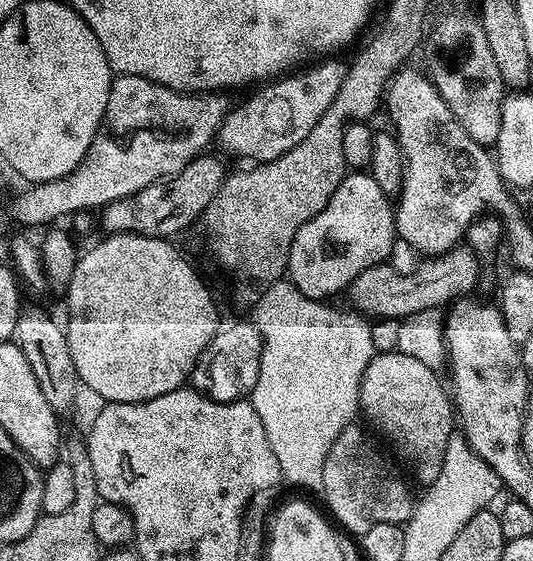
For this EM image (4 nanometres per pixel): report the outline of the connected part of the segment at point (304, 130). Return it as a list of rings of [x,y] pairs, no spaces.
[[[327,57],[312,63],[315,63],[312,67],[307,67],[296,75],[287,73],[260,86],[255,89],[260,91],[253,92],[240,107],[234,106],[228,110],[219,126],[217,143],[229,154],[251,159],[247,161],[254,161],[256,164],[273,161],[289,153],[293,145],[301,145],[301,141],[309,137],[309,129],[313,129],[313,125],[321,121],[321,113],[329,109],[333,97],[337,97],[337,89],[341,89],[341,81],[345,81],[347,76],[348,64],[342,63],[339,57]]]

